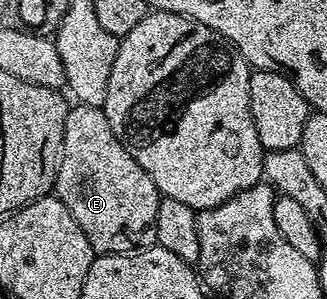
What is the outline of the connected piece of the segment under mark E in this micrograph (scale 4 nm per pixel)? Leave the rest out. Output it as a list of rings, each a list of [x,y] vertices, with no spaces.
[[[75,104],[68,111],[53,192],[64,203],[64,207],[68,207],[72,219],[76,219],[80,231],[84,231],[95,254],[132,253],[151,248],[156,242],[156,211],[160,200],[156,183],[148,179],[144,167],[140,167],[140,163],[136,163],[133,155],[122,146],[120,139],[116,139],[101,109]]]

